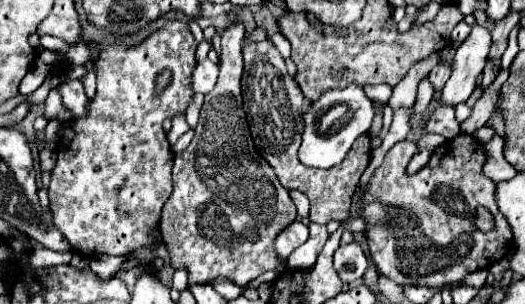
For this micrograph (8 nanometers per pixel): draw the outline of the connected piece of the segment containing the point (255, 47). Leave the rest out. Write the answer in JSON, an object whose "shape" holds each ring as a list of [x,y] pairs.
{"shape":[[[245,38],[243,46],[243,110],[247,114],[251,138],[259,150],[259,154],[269,162],[269,166],[275,170],[281,186],[287,190],[301,190],[309,202],[311,222],[327,224],[331,220],[343,222],[349,218],[351,210],[351,198],[355,194],[355,188],[359,186],[359,178],[369,166],[369,136],[363,134],[357,138],[357,142],[351,146],[349,154],[339,166],[333,166],[329,170],[315,170],[307,168],[297,160],[297,150],[301,146],[301,134],[303,134],[303,114],[311,106],[311,100],[307,100],[297,82],[289,76],[285,60],[277,52],[277,48],[269,42],[253,42]]]}

